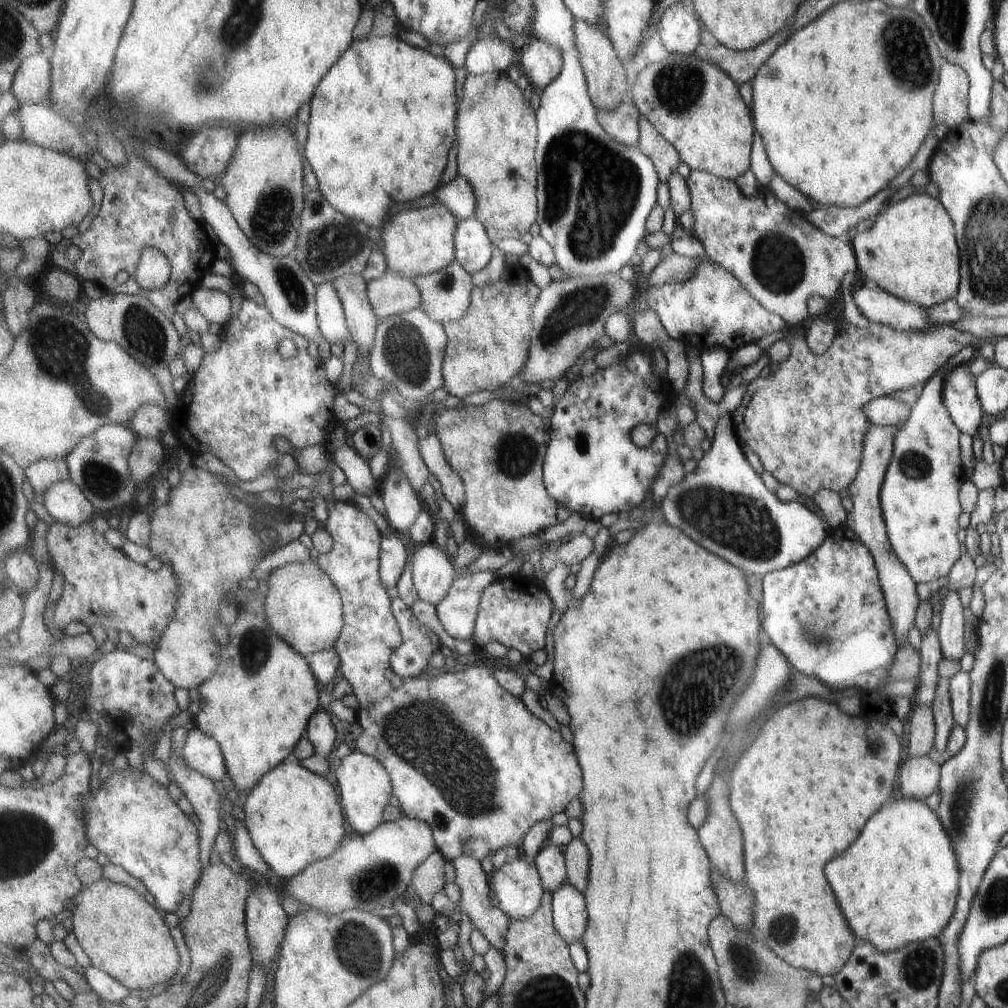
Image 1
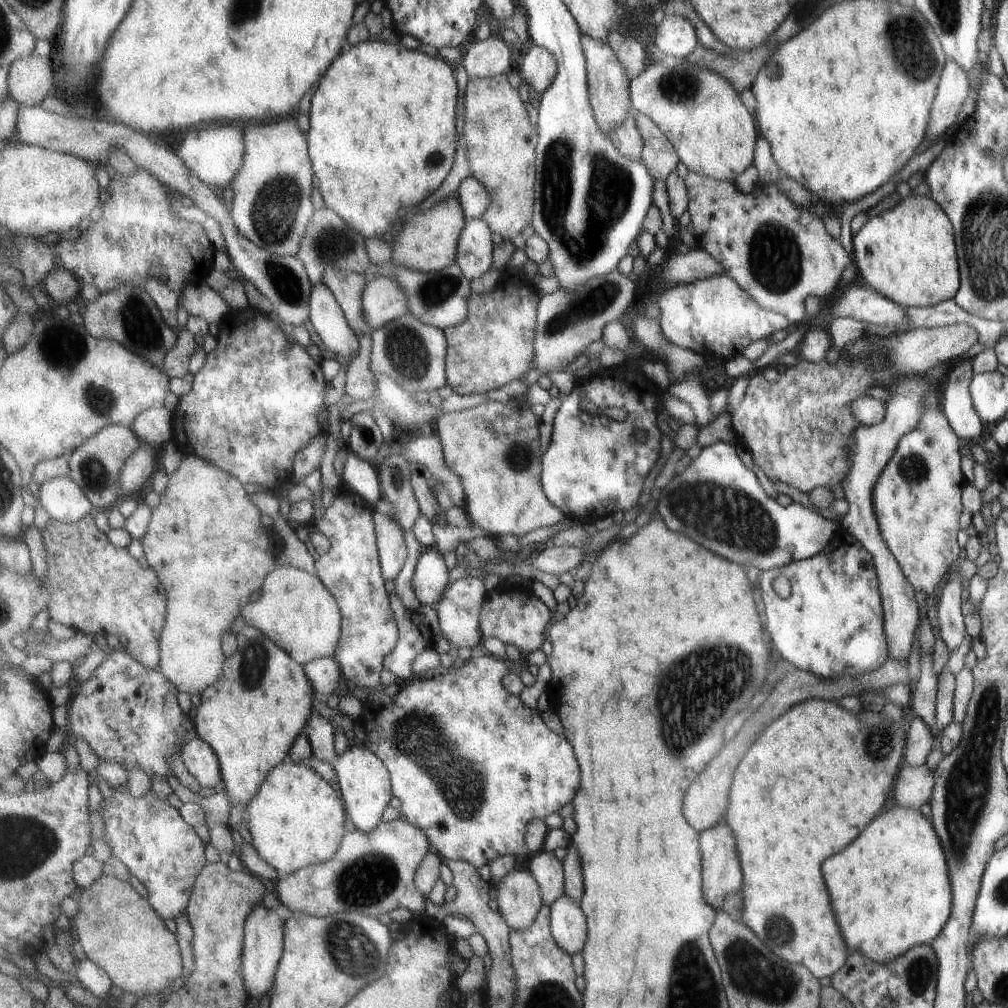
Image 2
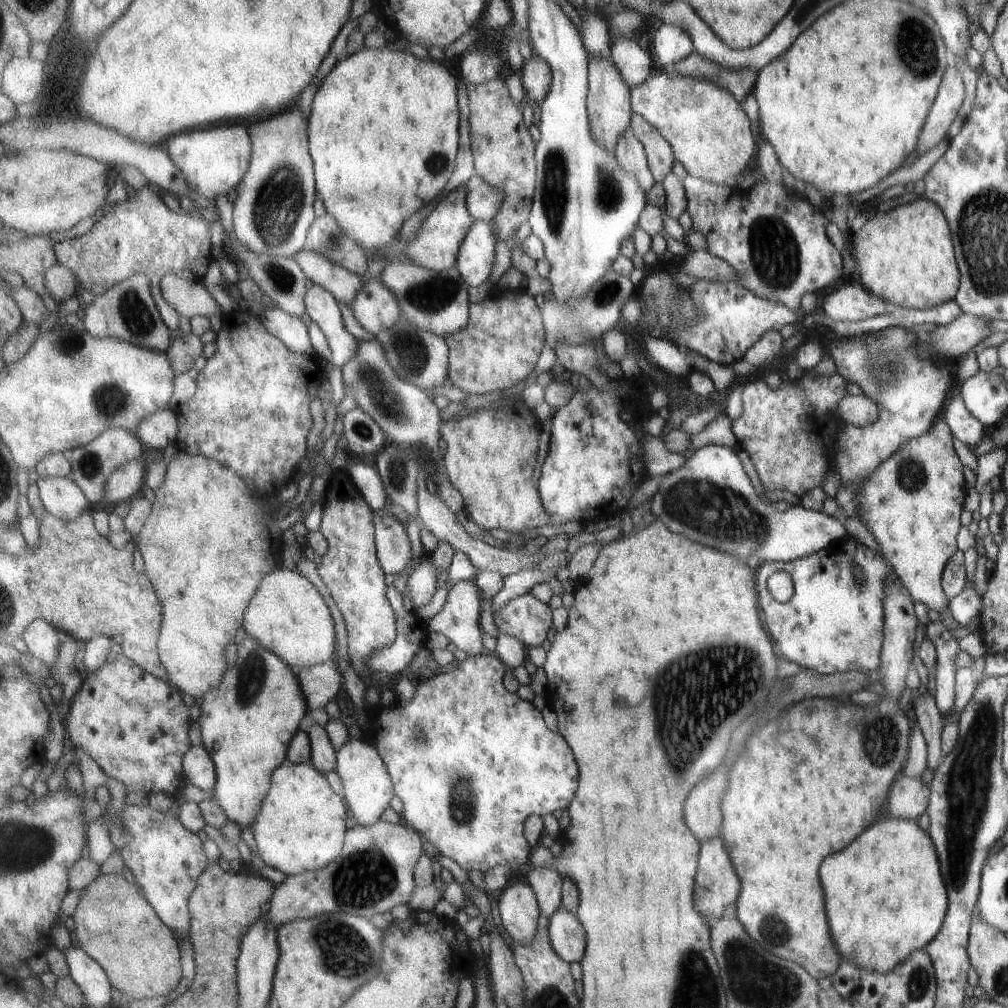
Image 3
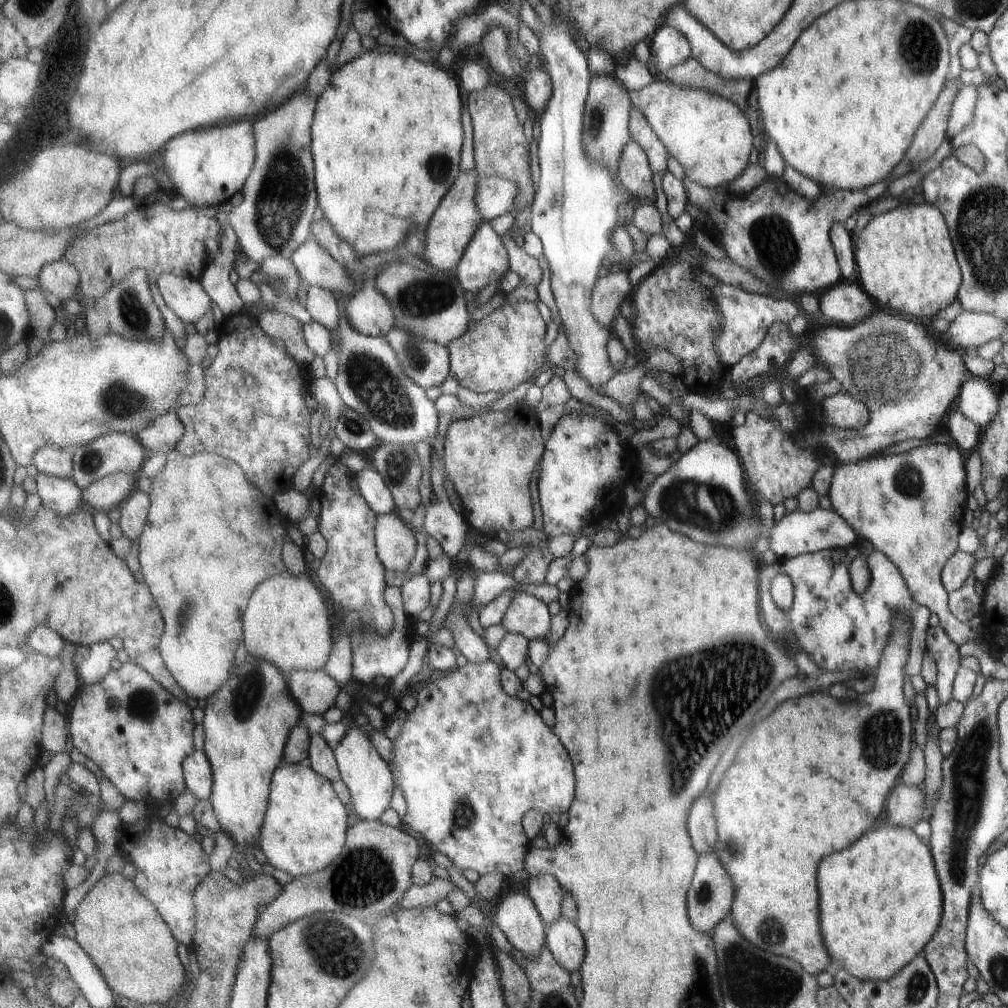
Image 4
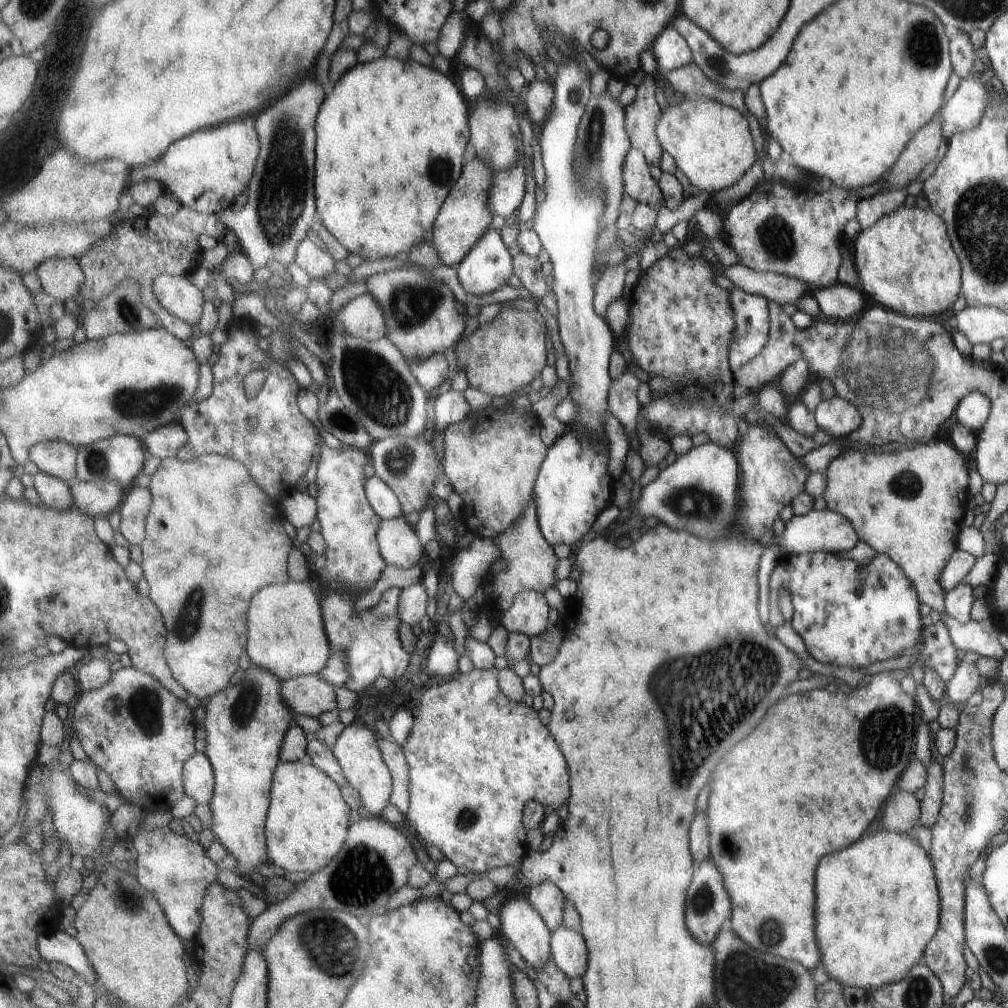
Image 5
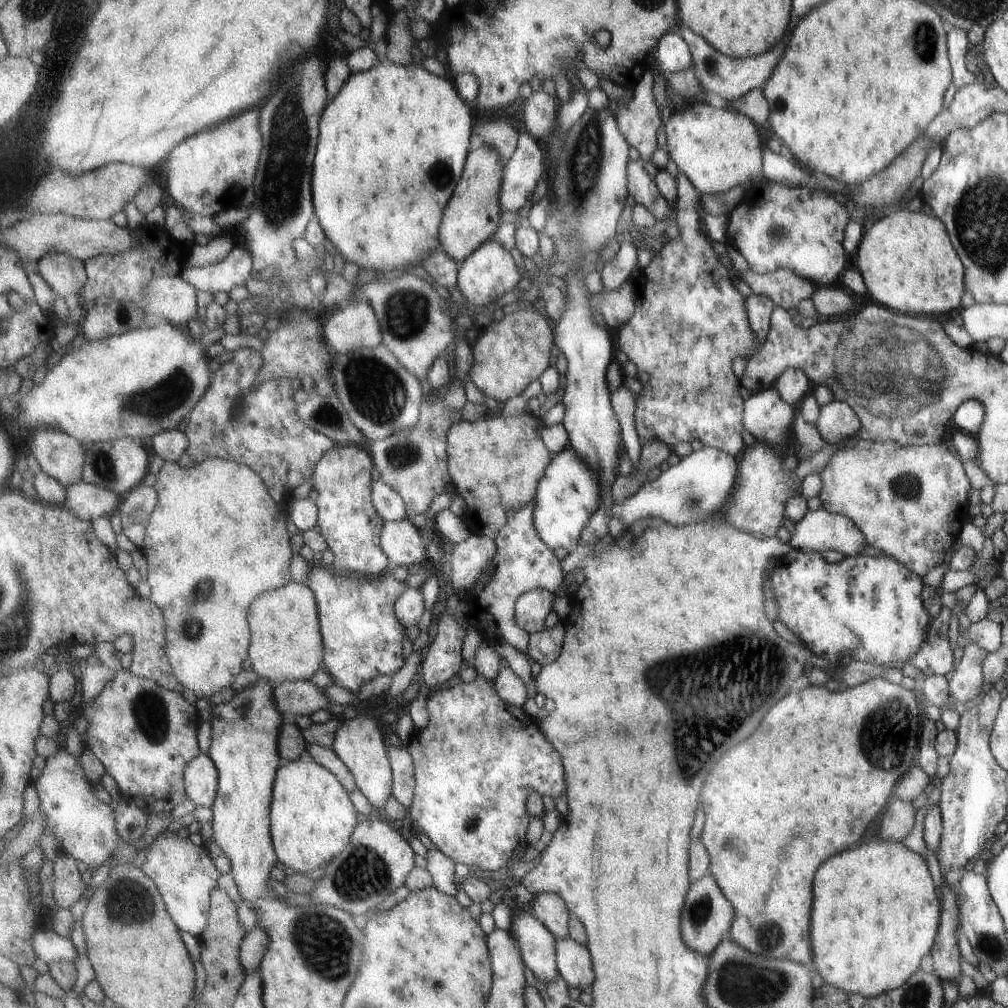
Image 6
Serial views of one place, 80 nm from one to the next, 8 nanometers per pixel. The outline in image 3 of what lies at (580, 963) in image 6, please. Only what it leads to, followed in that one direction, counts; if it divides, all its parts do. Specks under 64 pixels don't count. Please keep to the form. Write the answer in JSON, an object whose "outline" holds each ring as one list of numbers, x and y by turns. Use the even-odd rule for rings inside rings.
{"outline":[[559,908,550,919,550,934,553,948,569,964,581,962,585,956,585,928,579,922,579,916,567,908]]}

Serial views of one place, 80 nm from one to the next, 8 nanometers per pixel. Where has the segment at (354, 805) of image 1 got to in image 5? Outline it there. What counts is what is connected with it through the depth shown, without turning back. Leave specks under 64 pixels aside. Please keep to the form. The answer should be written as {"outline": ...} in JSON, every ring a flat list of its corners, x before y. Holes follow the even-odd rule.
{"outline":[[350,724,344,728,335,746,331,749,344,768,348,784,359,792,360,799,364,804,364,810,375,817,382,817,384,810,391,803,394,778,388,763,385,762,377,737,378,734,366,728,365,725,353,724,351,726]]}

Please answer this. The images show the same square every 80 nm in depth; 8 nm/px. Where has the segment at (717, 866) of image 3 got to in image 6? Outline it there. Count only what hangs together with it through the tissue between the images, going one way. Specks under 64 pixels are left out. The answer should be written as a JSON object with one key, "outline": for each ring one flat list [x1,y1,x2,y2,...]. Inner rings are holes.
{"outline":[[709,872,709,876,693,884,693,888,689,890,681,932,685,934,685,942,689,942,689,946,693,946,694,951,711,958,727,932,732,929,735,917,732,902,729,902,723,891,719,890,717,879]]}

